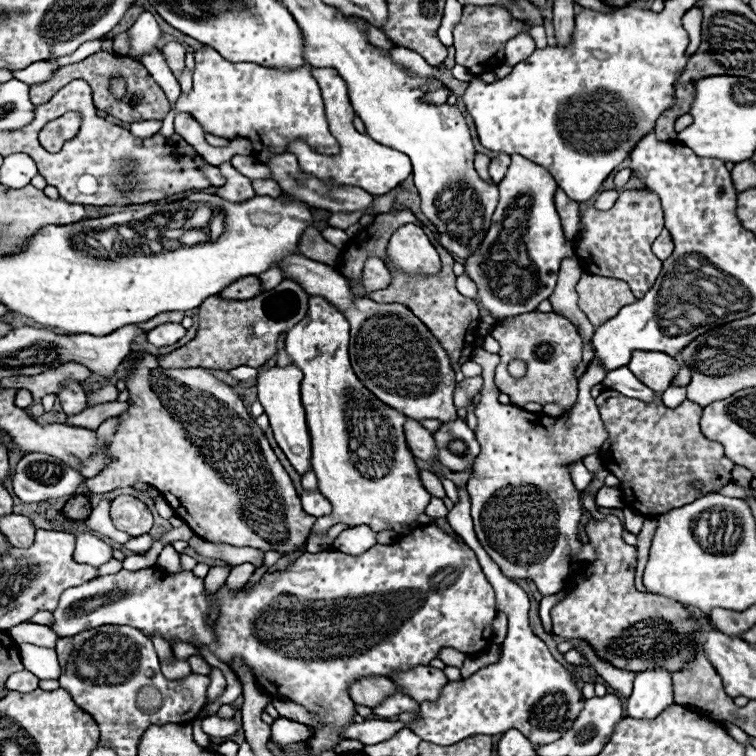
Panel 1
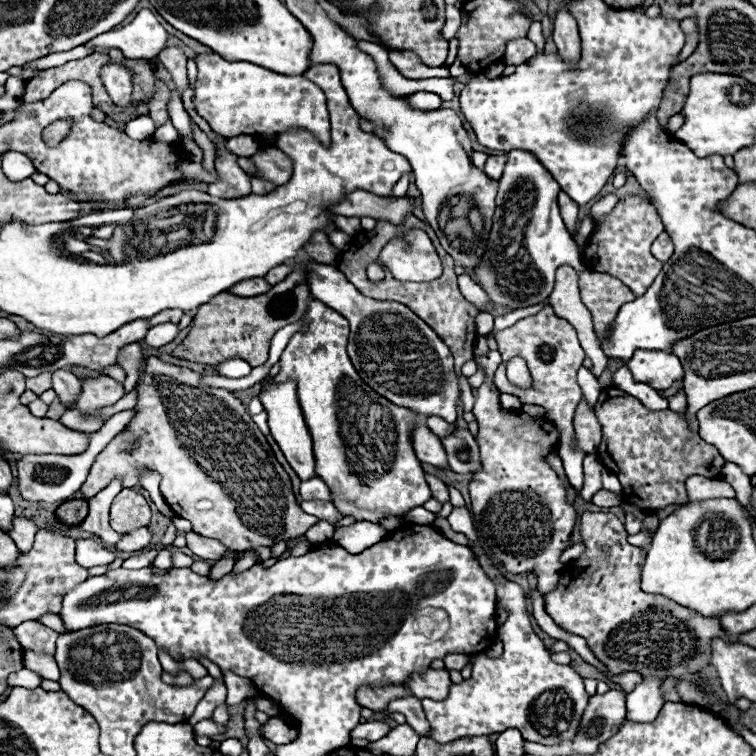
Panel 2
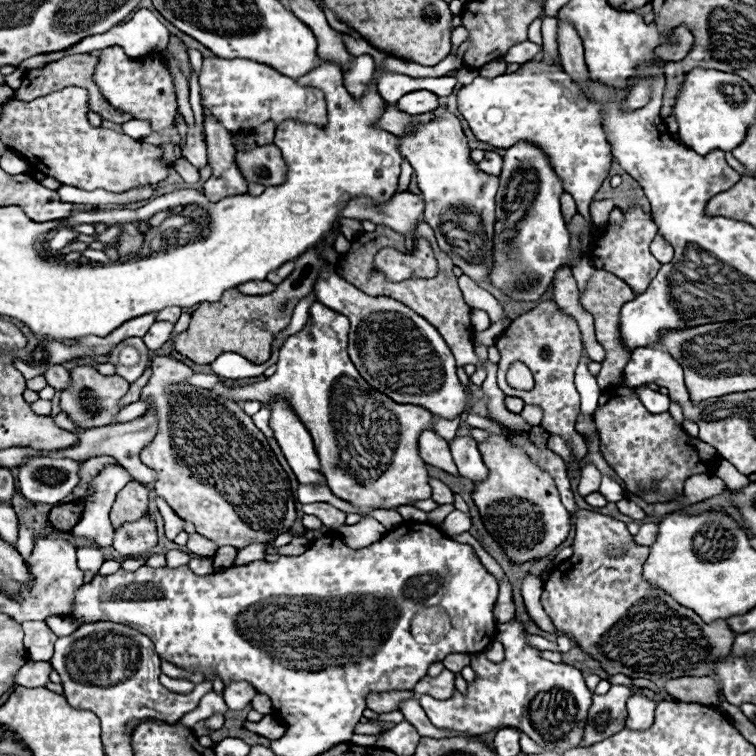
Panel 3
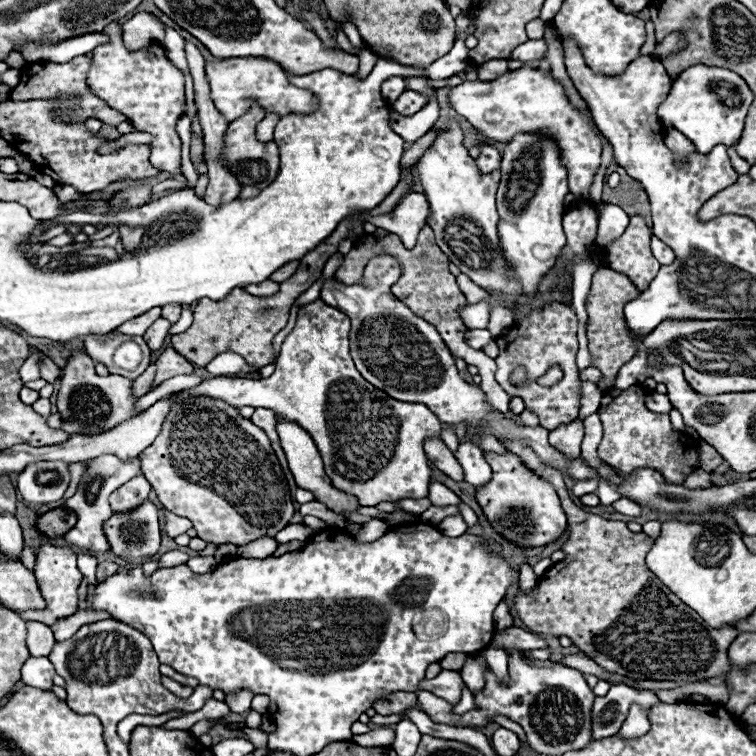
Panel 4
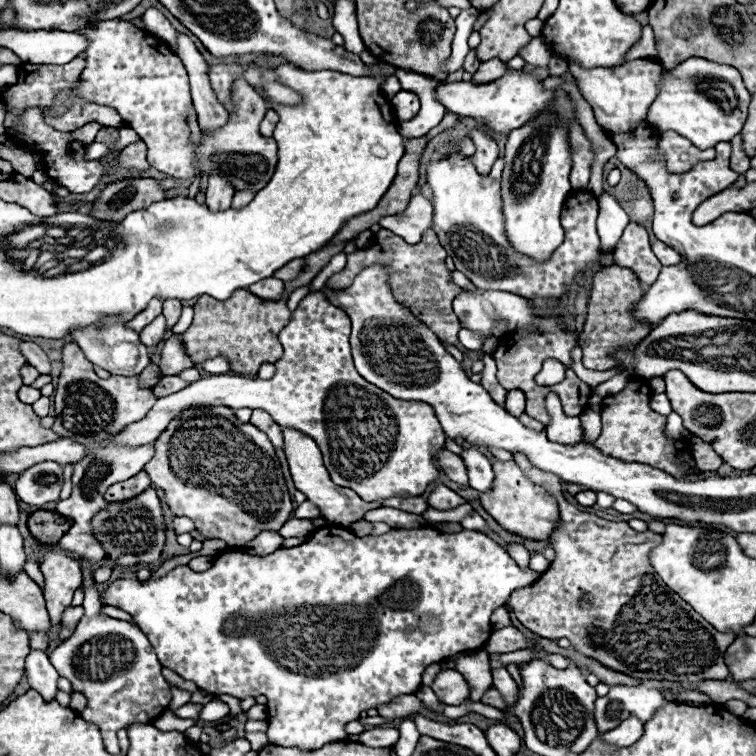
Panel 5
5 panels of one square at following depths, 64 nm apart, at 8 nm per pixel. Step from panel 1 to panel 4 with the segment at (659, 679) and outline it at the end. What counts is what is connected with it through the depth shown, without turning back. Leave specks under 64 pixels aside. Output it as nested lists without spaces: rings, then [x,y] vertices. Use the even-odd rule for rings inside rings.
[[[632,706],[628,718],[624,720],[624,724],[616,736],[620,736],[622,740],[634,740],[634,738],[644,736],[648,732],[648,728],[650,728],[648,712],[642,712],[642,708]]]

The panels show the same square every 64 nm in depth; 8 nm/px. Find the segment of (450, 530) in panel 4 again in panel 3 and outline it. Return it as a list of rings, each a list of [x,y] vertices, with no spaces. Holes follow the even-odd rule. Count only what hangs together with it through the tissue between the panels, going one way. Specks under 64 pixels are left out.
[[[454,510],[454,512],[450,512],[450,514],[446,516],[446,520],[442,522],[440,528],[442,528],[448,536],[458,536],[458,534],[470,530],[470,518],[468,518],[464,512]]]

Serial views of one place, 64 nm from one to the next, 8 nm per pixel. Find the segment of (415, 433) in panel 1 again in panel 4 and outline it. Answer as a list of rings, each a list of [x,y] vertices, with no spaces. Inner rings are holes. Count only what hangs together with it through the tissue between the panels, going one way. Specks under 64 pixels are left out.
[[[426,440],[426,456],[428,460],[442,470],[446,476],[450,476],[456,482],[464,480],[464,470],[460,466],[460,462],[456,460],[456,456],[444,446],[442,440]]]

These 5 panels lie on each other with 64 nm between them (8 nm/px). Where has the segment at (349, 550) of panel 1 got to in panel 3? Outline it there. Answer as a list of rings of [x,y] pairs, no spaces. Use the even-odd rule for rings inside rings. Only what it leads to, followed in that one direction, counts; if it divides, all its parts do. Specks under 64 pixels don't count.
[[[364,518],[362,522],[358,522],[354,526],[340,526],[336,530],[336,534],[350,548],[366,548],[366,546],[378,542],[386,534],[386,528],[374,518]]]

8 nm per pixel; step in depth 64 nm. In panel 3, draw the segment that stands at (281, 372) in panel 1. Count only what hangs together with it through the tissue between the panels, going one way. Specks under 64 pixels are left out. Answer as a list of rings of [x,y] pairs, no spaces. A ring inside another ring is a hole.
[[[278,402],[278,404],[270,404],[268,408],[272,410],[270,426],[298,482],[326,486],[326,478],[320,472],[320,460],[314,450],[310,432],[304,428],[298,416],[290,412],[288,404]]]

